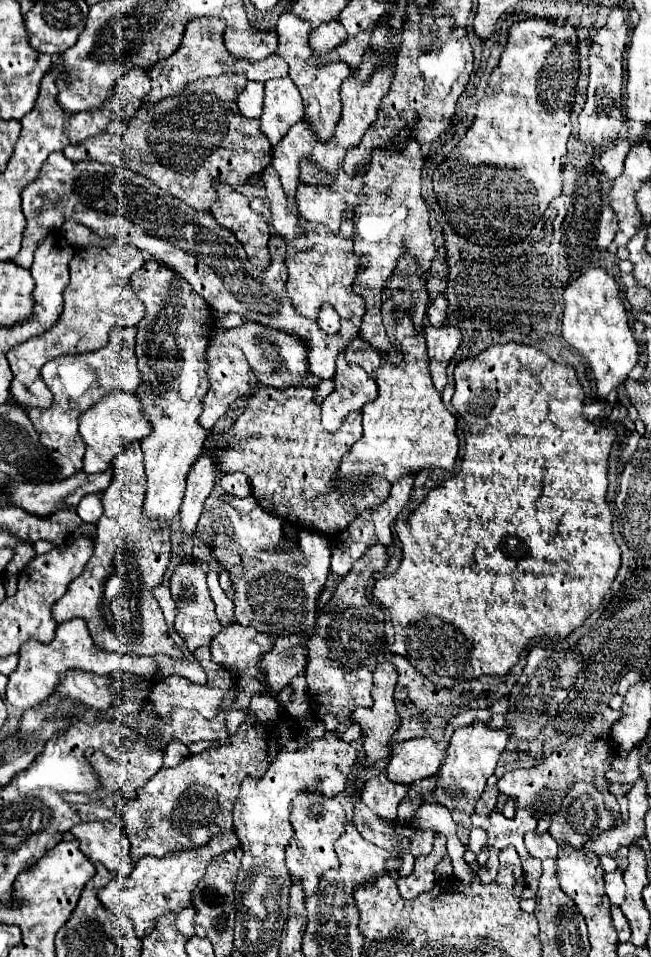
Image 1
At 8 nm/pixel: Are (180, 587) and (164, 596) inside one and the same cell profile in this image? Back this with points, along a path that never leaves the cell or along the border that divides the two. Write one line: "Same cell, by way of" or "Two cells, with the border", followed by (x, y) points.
Two cells, with the border (168, 587), (178, 609), (177, 618), (174, 620), (175, 629), (185, 640), (189, 651), (192, 652)

